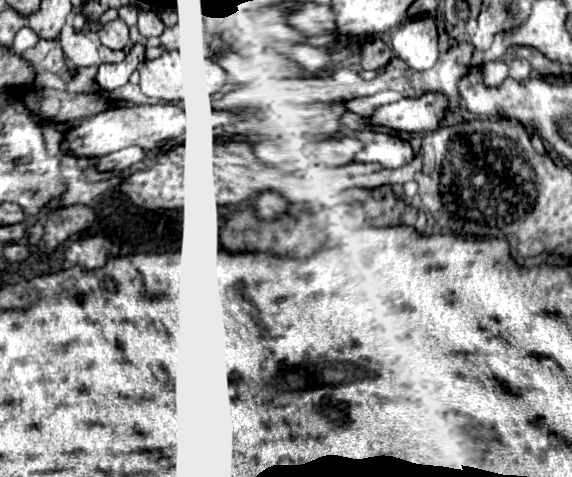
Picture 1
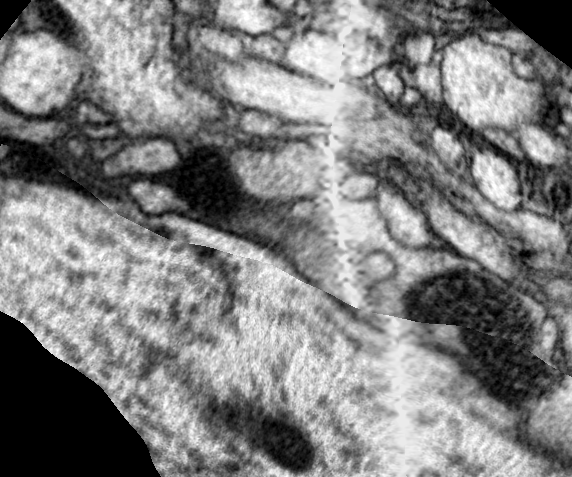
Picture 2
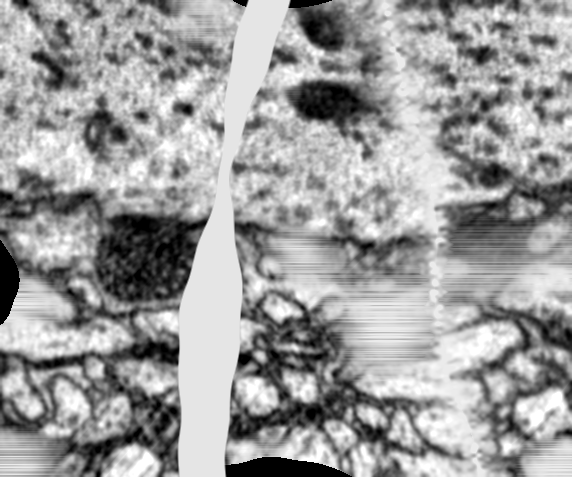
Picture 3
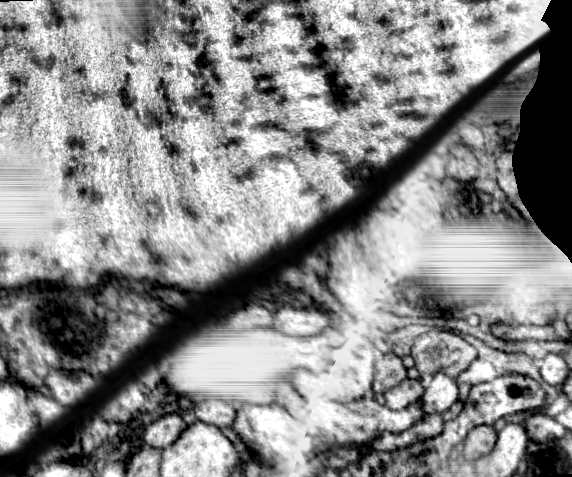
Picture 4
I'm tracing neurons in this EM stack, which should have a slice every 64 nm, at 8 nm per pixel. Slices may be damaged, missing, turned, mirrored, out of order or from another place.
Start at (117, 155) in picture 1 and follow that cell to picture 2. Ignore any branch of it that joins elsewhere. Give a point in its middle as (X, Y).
(260, 123)

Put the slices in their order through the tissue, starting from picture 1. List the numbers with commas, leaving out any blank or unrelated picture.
1, 2, 3, 4

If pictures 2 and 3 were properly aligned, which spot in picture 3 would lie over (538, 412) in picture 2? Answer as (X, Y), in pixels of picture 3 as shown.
(93, 224)

